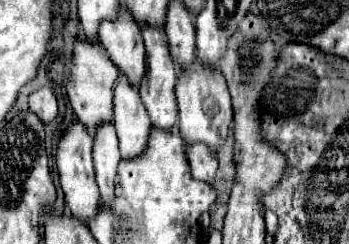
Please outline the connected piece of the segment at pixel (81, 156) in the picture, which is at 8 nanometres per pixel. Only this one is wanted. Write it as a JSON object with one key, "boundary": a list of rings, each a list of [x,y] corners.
{"boundary":[[[77,120],[63,130],[61,140],[57,144],[57,156],[55,156],[59,182],[61,182],[61,188],[65,194],[65,202],[69,206],[71,214],[83,222],[87,222],[97,212],[97,204],[99,204],[99,188],[95,184],[91,148],[93,148],[93,138],[87,132],[87,128]]]}

